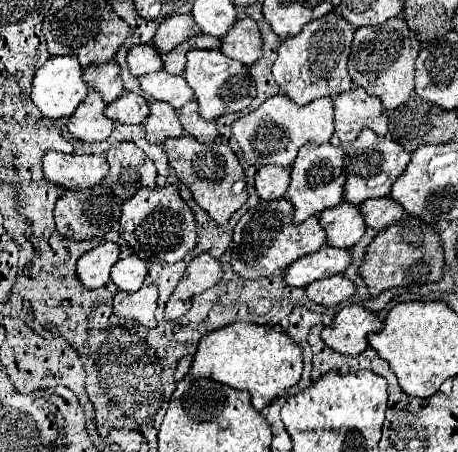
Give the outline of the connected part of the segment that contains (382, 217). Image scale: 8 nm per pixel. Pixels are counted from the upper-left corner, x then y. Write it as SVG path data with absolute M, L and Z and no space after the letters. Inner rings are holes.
M390 197L368 199L368 201L364 201L358 209L360 209L360 213L364 215L366 225L368 225L370 229L376 229L376 231L386 229L388 225L396 223L396 221L404 215L404 209L398 207L398 203L392 201Z

